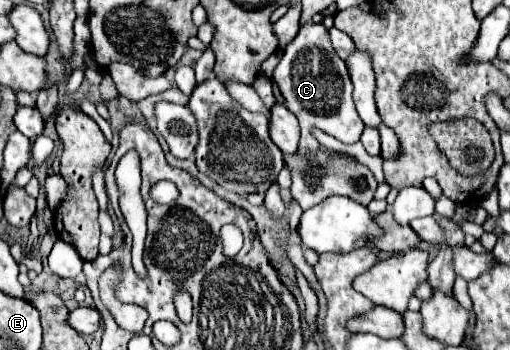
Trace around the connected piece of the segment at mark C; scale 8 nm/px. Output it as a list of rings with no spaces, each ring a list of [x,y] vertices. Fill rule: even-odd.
[[[307,22],[293,42],[285,46],[283,58],[279,66],[275,68],[275,74],[271,78],[273,90],[279,88],[283,96],[283,106],[293,112],[299,120],[301,126],[301,142],[299,142],[299,152],[305,154],[307,150],[319,150],[319,142],[313,138],[309,132],[311,126],[321,128],[323,132],[335,136],[337,140],[345,144],[353,144],[361,138],[363,132],[363,122],[355,110],[351,92],[353,84],[349,80],[349,72],[345,62],[337,56],[333,50],[333,44],[329,42],[329,32],[323,24]]]

